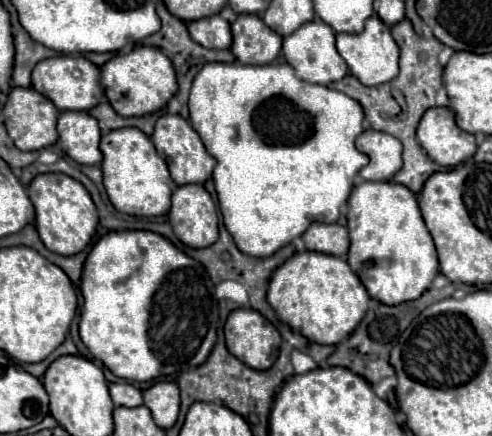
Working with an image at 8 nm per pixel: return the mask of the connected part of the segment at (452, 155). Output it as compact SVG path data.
M430 108L430 110L426 110L426 114L422 116L422 120L418 124L416 138L418 138L420 146L428 152L428 156L440 166L458 166L458 164L466 162L468 158L472 158L476 152L474 134L468 134L456 126L452 108Z

